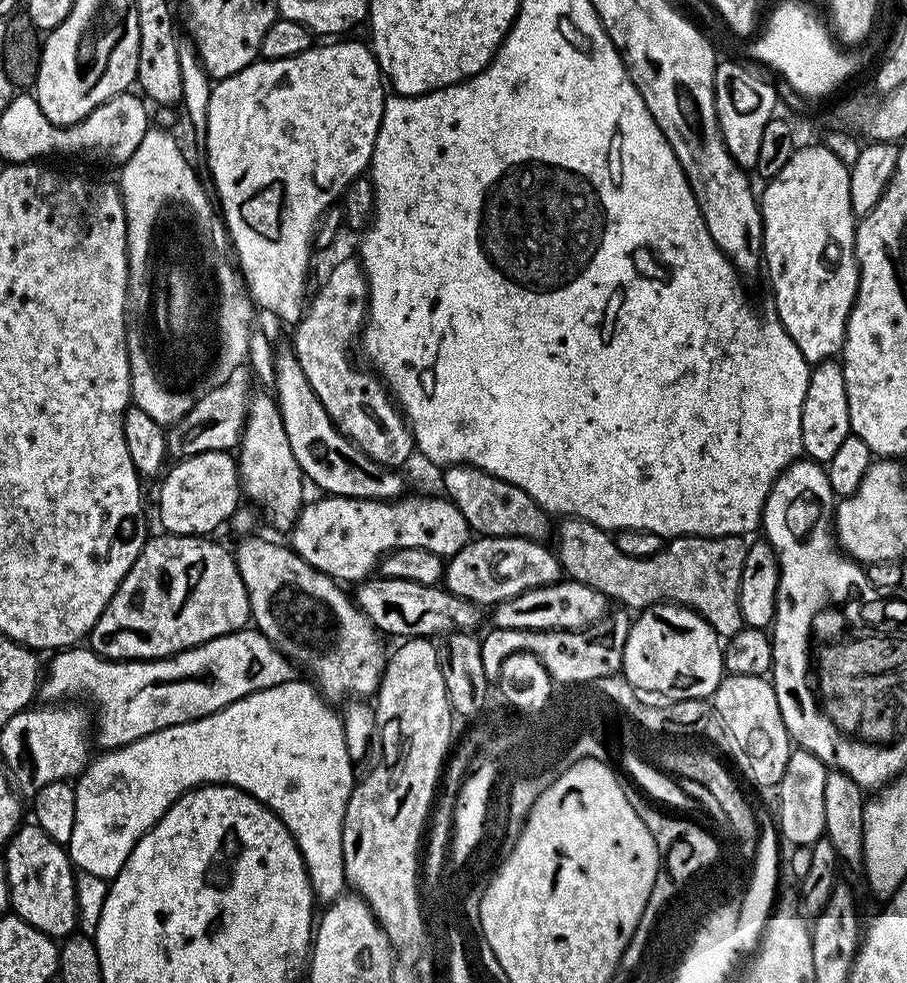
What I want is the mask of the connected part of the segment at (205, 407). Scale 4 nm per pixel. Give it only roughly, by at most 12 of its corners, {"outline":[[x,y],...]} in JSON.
{"outline":[[248,368],[208,388],[167,429],[179,462],[240,443]]}

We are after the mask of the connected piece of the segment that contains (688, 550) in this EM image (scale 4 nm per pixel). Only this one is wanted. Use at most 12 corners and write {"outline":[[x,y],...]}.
{"outline":[[564,518],[571,579],[629,609],[692,608],[727,638],[740,613],[738,536],[678,536],[627,556],[607,531]]}

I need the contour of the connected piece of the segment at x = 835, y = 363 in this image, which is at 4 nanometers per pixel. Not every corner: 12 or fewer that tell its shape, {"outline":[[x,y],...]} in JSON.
{"outline":[[844,365],[809,371],[803,455],[834,458],[851,430]]}

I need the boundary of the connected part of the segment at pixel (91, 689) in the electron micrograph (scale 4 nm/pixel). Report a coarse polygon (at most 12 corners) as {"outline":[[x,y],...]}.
{"outline":[[252,626],[161,660],[53,656],[48,702],[85,696],[104,750],[294,676]]}

